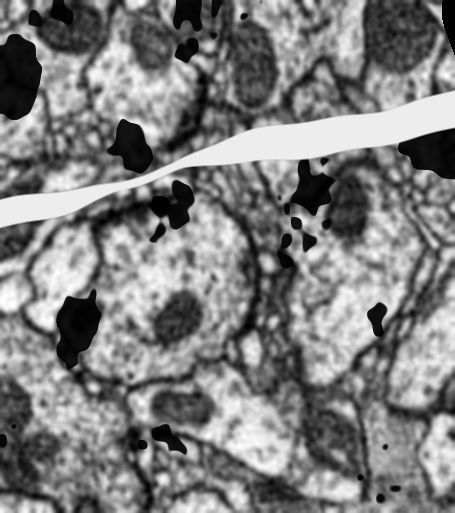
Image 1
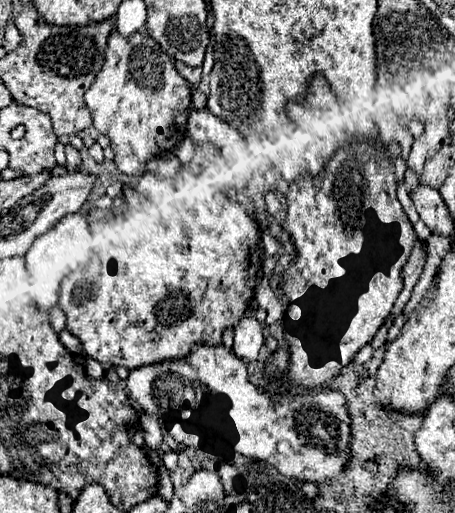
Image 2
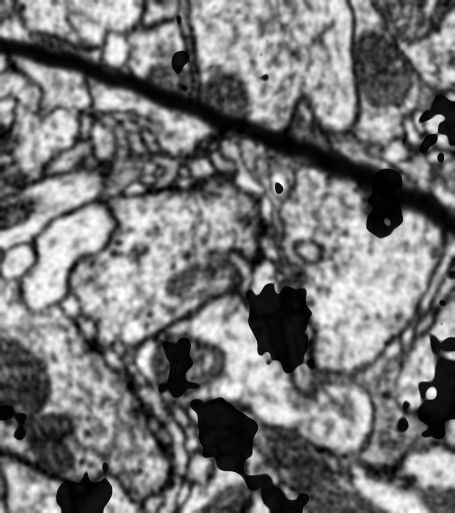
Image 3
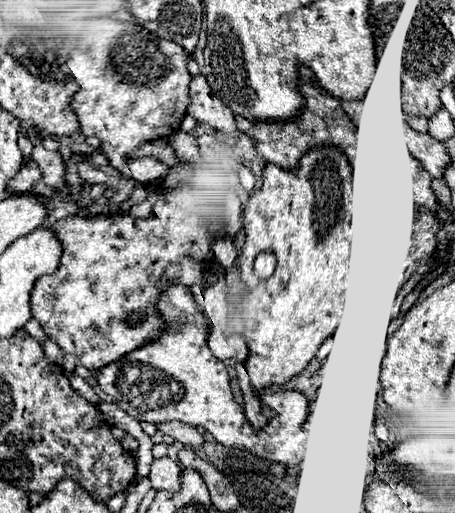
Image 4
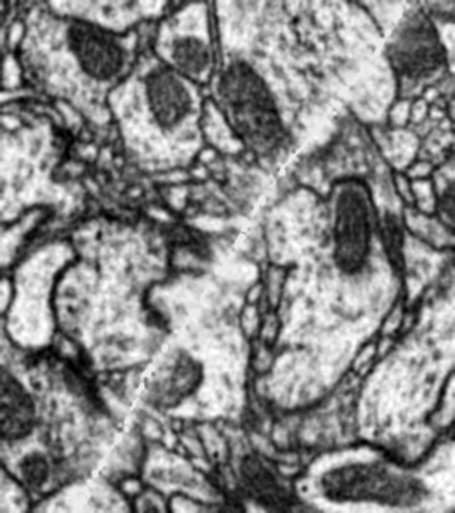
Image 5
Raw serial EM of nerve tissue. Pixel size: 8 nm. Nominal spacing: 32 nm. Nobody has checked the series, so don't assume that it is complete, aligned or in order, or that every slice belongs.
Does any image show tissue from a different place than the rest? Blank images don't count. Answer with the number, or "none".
none

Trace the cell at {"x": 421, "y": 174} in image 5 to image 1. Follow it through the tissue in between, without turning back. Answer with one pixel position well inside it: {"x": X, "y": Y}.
{"x": 401, "y": 43}

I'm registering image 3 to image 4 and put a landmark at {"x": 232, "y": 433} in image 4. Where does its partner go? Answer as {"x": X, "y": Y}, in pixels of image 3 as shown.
{"x": 275, "y": 405}

